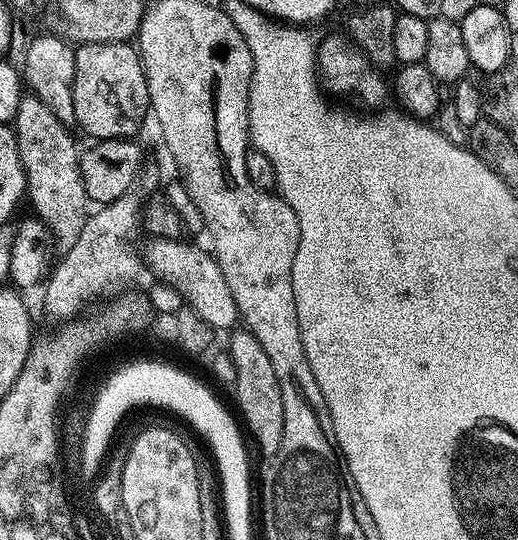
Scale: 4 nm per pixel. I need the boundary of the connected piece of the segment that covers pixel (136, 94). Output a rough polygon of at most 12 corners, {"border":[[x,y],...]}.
{"border":[[133,43],[74,48],[74,124],[137,137],[150,112]]}

